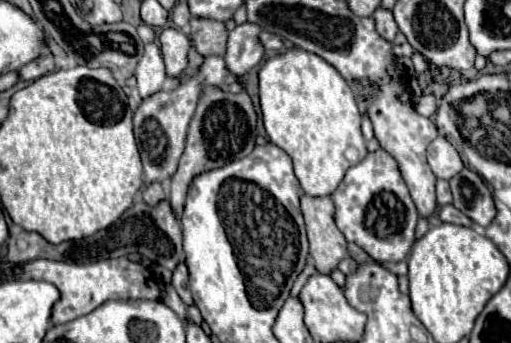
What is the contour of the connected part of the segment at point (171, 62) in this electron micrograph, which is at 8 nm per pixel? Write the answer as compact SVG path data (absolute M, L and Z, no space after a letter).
M162 29L160 43L162 43L166 73L168 73L168 77L174 79L182 71L186 71L186 67L188 67L186 55L188 55L188 49L190 49L190 41L178 29Z

